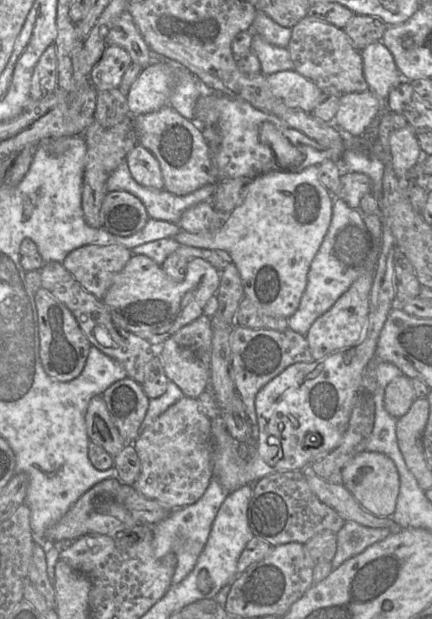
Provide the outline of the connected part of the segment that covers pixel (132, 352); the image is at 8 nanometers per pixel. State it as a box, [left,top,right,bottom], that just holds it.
[40,262,159,384]

